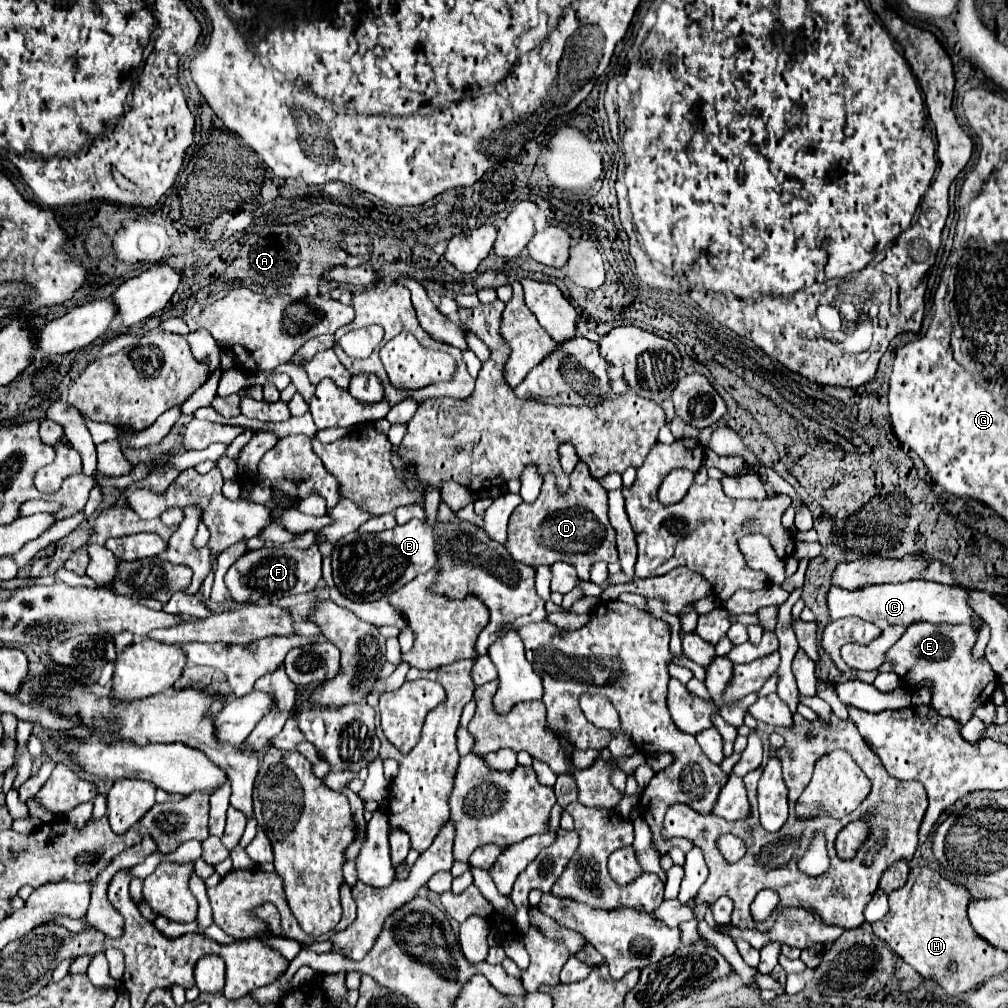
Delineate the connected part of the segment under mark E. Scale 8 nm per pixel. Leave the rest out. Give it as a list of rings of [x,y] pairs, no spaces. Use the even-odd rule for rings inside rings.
[[[916,622],[904,630],[904,636],[886,652],[886,658],[880,668],[872,672],[854,670],[854,678],[864,682],[874,682],[880,672],[894,672],[902,680],[906,688],[918,684],[922,680],[930,680],[930,706],[940,712],[940,716],[948,716],[960,724],[966,724],[972,716],[972,710],[980,704],[990,702],[992,692],[998,686],[996,674],[992,672],[986,660],[972,660],[970,648],[974,646],[978,632],[966,624],[928,624]]]

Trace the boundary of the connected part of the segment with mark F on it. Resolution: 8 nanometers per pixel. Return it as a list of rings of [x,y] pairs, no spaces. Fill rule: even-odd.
[[[312,544],[306,550],[298,548],[260,548],[246,552],[238,562],[234,562],[226,576],[226,588],[234,602],[238,604],[268,604],[276,598],[294,596],[302,592],[310,592],[316,588],[322,578],[322,558],[318,552],[318,544]]]

